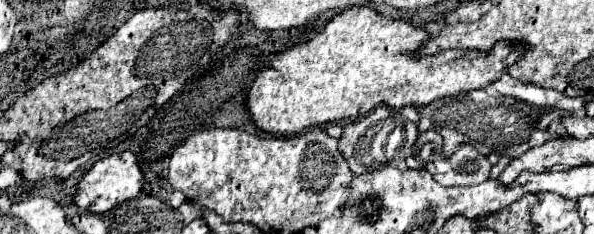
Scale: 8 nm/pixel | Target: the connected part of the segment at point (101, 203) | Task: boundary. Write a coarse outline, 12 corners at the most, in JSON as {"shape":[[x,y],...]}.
{"shape":[[132,151],[94,163],[76,205],[106,213],[140,197],[144,173]]}

